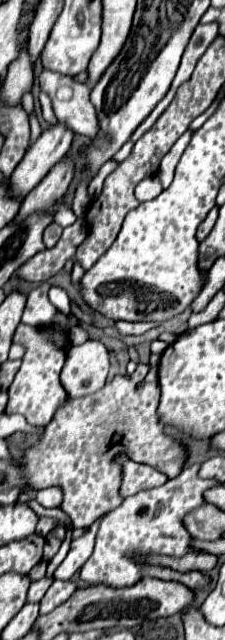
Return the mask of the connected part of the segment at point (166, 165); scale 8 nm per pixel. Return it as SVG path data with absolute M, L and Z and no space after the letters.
M187 129L187 131L177 139L177 143L171 147L171 151L163 157L161 167L159 167L159 171L157 171L157 177L161 179L161 183L163 183L163 185L169 185L169 183L171 183L173 173L175 173L175 167L177 167L177 163L179 163L179 157L181 157L181 155L183 155L183 151L187 149L187 145L189 145L191 137L193 137L193 131L191 131L191 129Z

